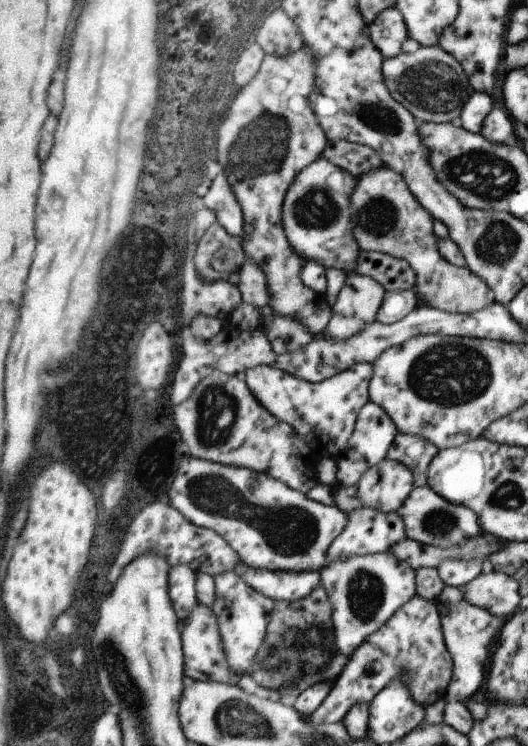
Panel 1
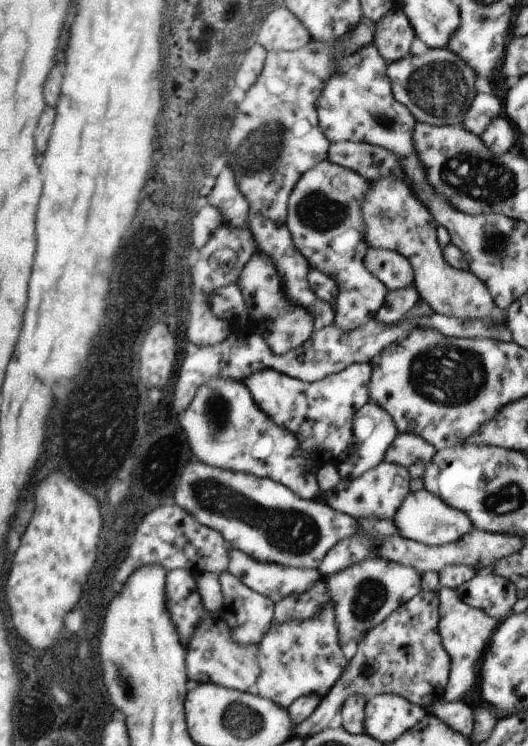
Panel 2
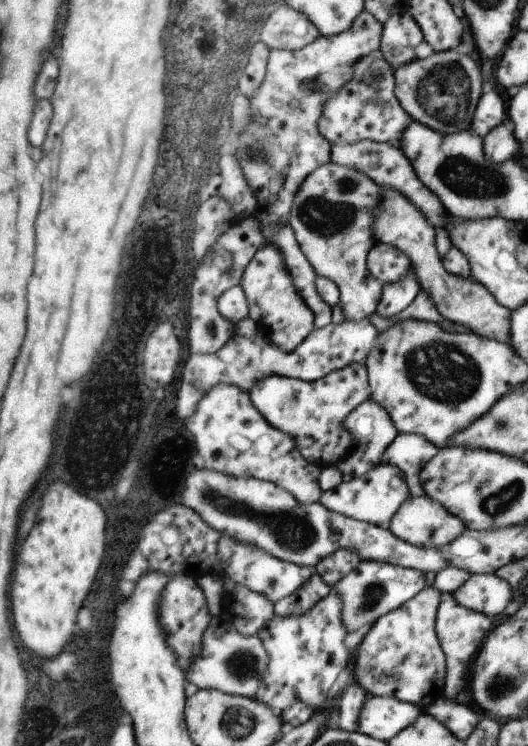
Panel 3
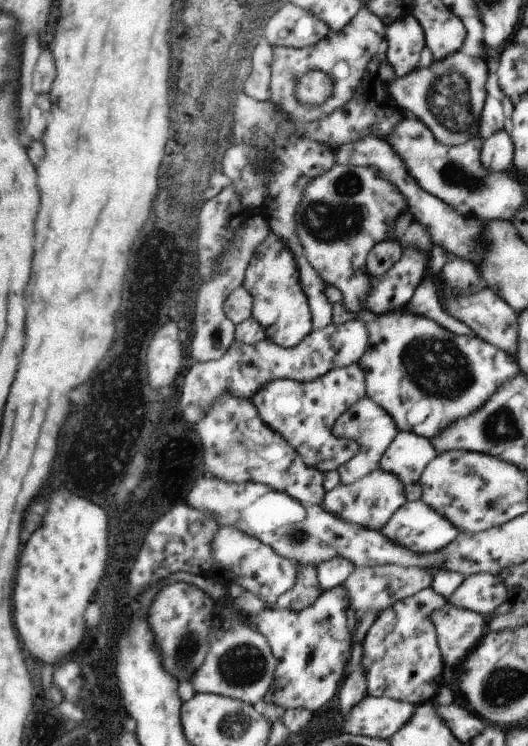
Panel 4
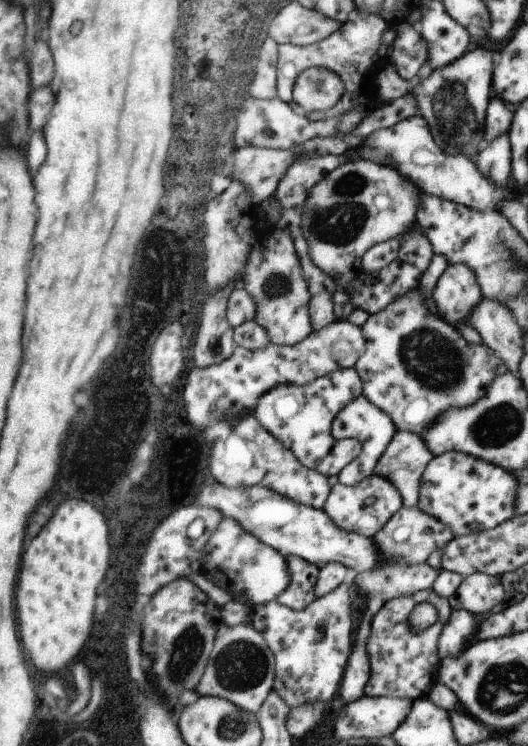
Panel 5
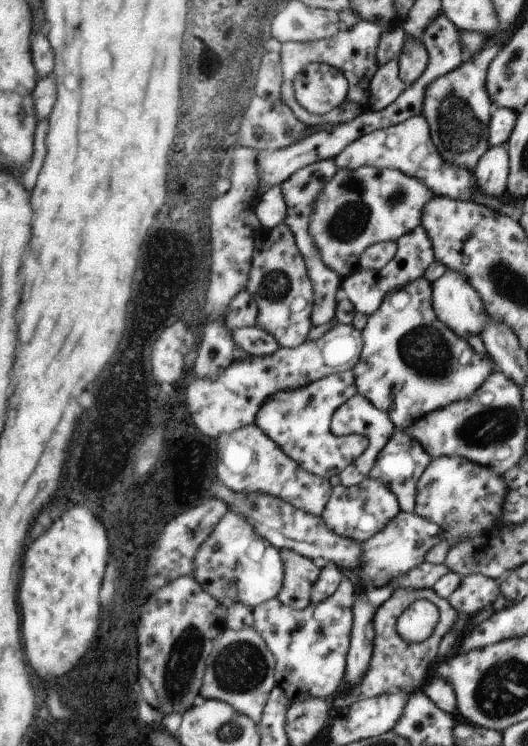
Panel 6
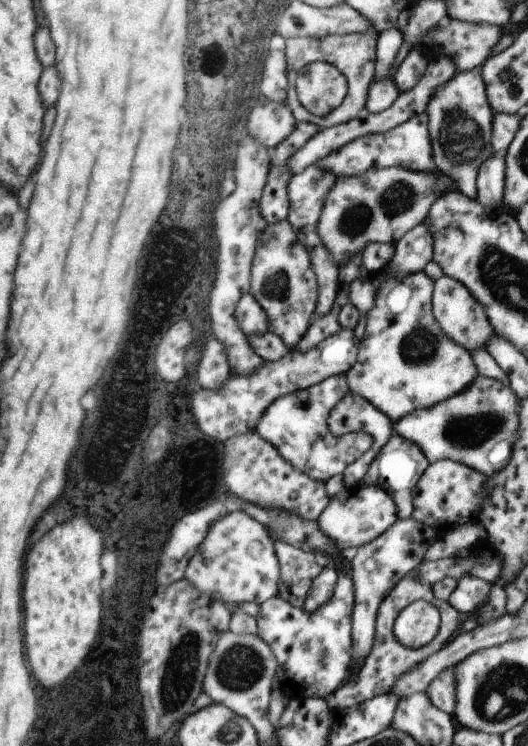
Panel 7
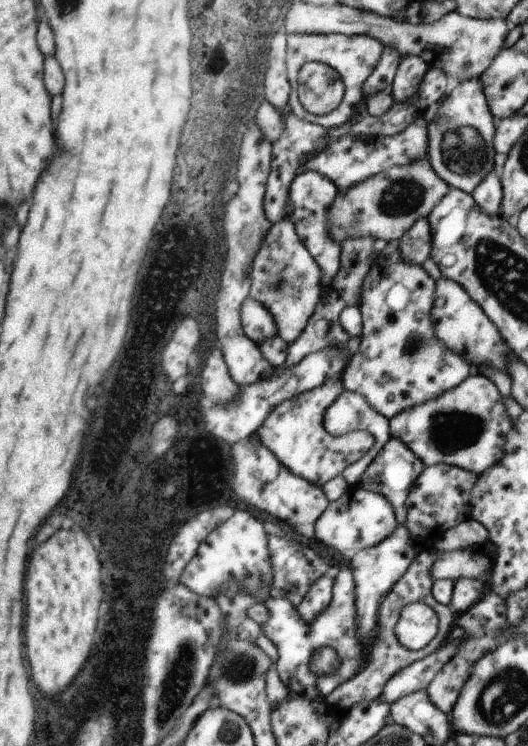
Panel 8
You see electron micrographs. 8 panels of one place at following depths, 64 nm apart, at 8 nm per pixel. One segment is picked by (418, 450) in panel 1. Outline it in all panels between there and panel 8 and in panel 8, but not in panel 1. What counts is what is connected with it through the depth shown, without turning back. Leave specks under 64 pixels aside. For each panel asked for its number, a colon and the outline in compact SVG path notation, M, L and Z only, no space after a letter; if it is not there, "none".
2: M397 434L389 450L385 452L385 462L399 464L411 474L411 490L423 490L423 472L431 458L437 454L435 446L425 442L417 434Z
3: M397 434L397 440L389 444L389 450L385 452L381 464L395 466L405 474L409 496L423 496L423 482L421 482L421 470L425 464L429 464L439 450L435 444L431 444L425 436L419 434Z
4: M399 432L385 454L381 456L379 470L397 474L397 478L405 484L405 494L409 502L417 502L423 494L421 488L421 472L439 452L433 448L429 438L423 438L413 432Z
5: M397 432L381 454L375 472L391 480L403 496L403 506L413 508L419 502L419 484L423 470L433 460L425 440L413 432Z
6: M395 430L391 440L383 446L381 454L377 456L377 462L373 464L369 478L381 480L385 486L389 486L395 492L401 512L413 512L415 510L415 498L417 498L417 480L423 474L423 470L431 464L431 460L433 458L423 450L423 446L415 438L411 438L403 430Z
7: M393 432L391 438L387 440L387 444L381 448L381 452L377 452L377 458L371 462L369 472L361 482L369 484L369 486L381 486L385 492L389 492L389 496L393 496L393 500L397 504L397 518L405 520L413 512L411 492L415 490L419 476L425 472L427 466L429 466L429 460L421 452L421 448L415 442L409 442L407 438Z
8: M389 438L381 452L377 452L377 458L369 464L367 472L361 476L359 480L359 486L363 490L369 490L369 492L377 492L377 494L383 494L393 510L395 510L395 518L397 518L397 524L403 526L405 520L407 520L407 496L409 496L409 488L411 484L415 482L415 478L425 470L425 464L423 460L419 460L419 456L415 452L411 452L409 446L405 446L399 438Z

